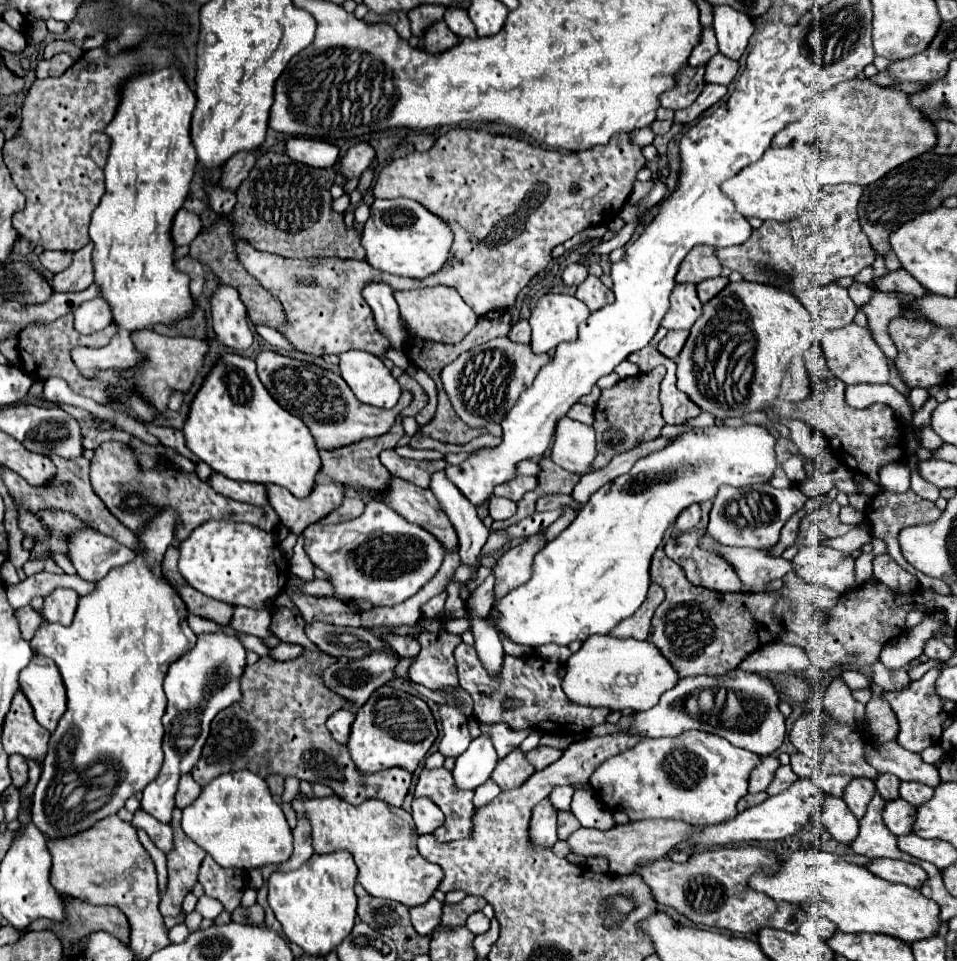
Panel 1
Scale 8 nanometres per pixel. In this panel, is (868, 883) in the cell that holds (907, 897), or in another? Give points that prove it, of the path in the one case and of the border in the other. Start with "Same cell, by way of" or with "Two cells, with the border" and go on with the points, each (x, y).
Same cell, by way of (882, 898)

